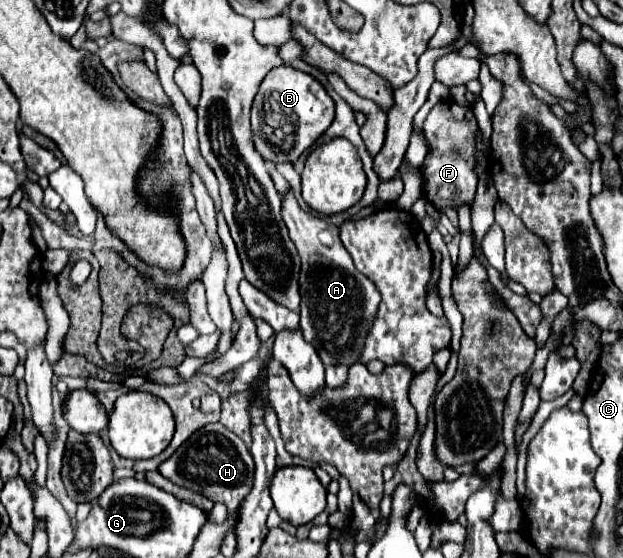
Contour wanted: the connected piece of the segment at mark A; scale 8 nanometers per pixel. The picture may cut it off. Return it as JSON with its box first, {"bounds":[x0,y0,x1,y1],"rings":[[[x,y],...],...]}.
{"bounds":[282,193,380,365],"rings":[[[294,193],[282,197],[282,221],[300,255],[300,329],[304,339],[312,343],[324,365],[354,365],[360,359],[364,337],[372,325],[380,303],[380,293],[360,271],[356,271],[350,255],[338,237],[338,227],[304,211]]]}

